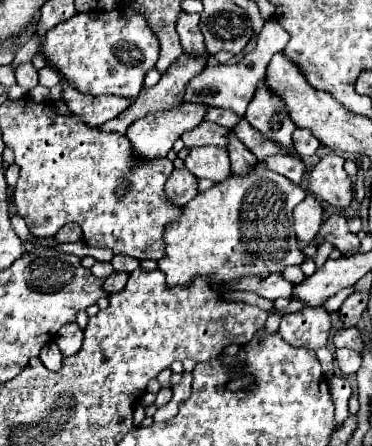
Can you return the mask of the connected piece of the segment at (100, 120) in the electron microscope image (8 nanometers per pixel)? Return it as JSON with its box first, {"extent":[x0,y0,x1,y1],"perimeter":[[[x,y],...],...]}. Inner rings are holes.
{"extent":[61,79,131,127],"perimeter":[[[61,79],[61,83],[65,87],[63,101],[71,109],[71,113],[79,115],[91,127],[97,127],[97,125],[103,125],[109,119],[115,119],[117,115],[121,115],[131,105],[131,99],[111,97],[111,95],[87,97],[83,93],[75,93],[75,89],[71,89],[63,79]]]}

